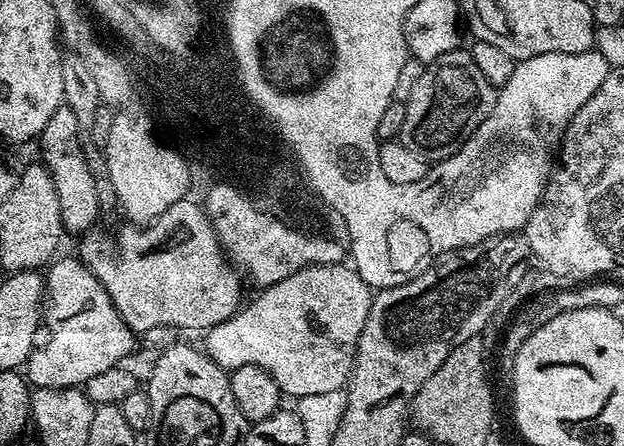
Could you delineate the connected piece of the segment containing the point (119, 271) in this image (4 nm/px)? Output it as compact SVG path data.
M190 200L172 204L150 224L124 224L115 249L108 234L90 231L76 250L81 261L100 279L116 311L135 335L149 329L205 331L224 323L243 304L239 270L226 260L205 208Z

